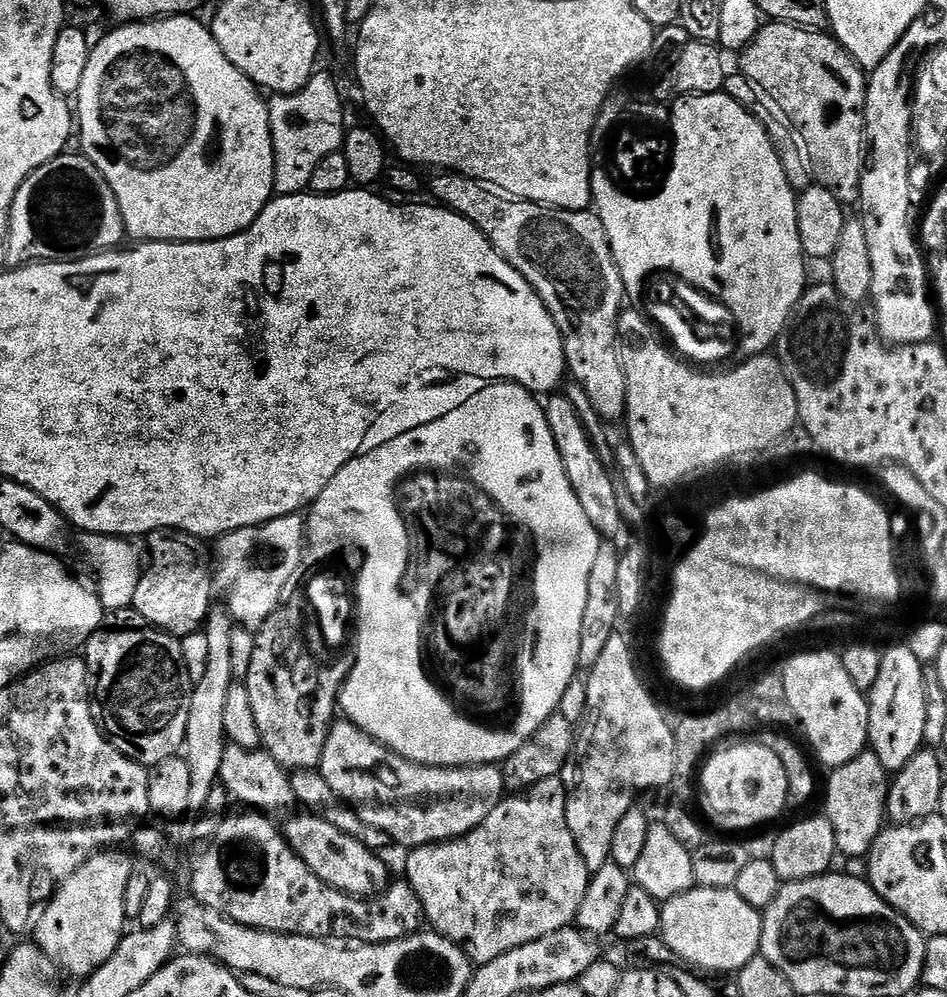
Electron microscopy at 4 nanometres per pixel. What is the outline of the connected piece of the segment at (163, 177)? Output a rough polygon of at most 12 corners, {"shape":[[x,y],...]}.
{"shape":[[195,15],[92,45],[79,151],[133,241],[238,235],[268,106]]}

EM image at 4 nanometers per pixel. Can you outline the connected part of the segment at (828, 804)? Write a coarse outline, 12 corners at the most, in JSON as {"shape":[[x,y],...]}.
{"shape":[[871,750],[831,769],[822,812],[841,857],[867,857],[890,773]]}

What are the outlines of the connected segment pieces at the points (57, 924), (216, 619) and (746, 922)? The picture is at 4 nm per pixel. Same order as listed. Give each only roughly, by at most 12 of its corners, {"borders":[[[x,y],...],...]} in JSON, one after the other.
{"borders":[[[90,857],[35,921],[61,973],[91,976],[126,935],[134,868]],[[227,607],[208,610],[206,674],[192,685],[182,755],[188,812],[204,811],[226,747],[235,681]],[[731,888],[663,901],[659,935],[735,974],[760,952],[761,909]]]}

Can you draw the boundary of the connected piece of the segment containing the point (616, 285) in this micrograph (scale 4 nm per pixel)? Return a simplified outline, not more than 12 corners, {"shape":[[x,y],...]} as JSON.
{"shape":[[461,172],[435,199],[540,295],[567,371],[623,421],[626,293],[600,217]]}

